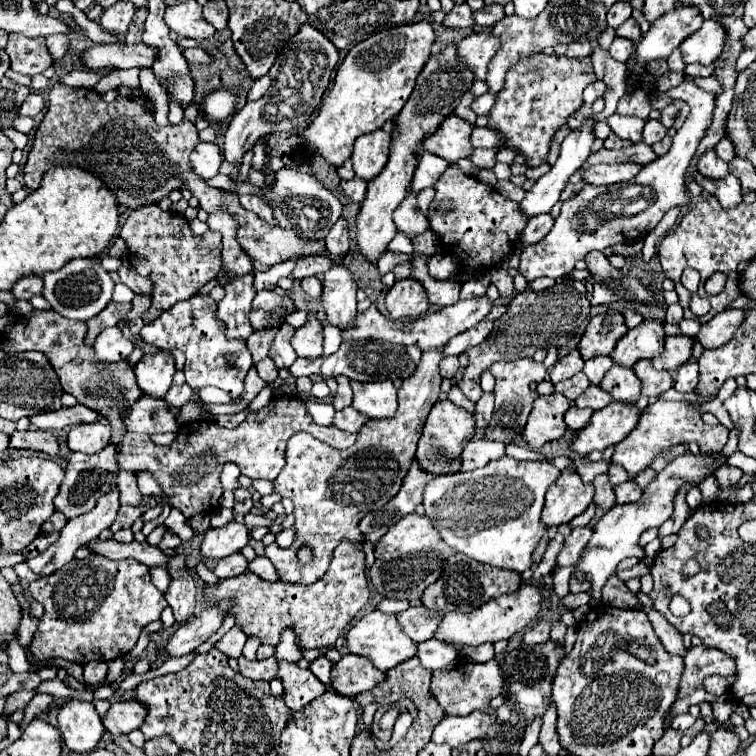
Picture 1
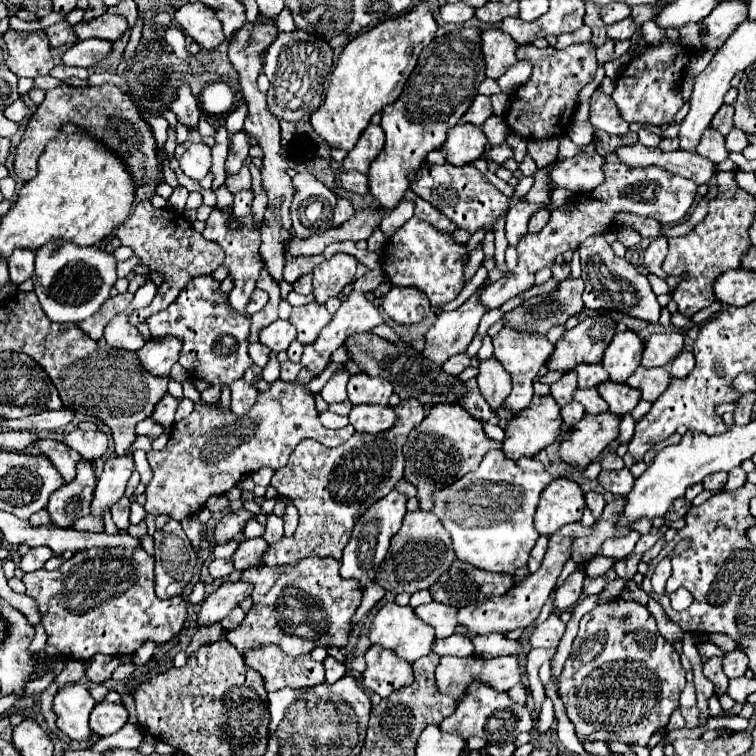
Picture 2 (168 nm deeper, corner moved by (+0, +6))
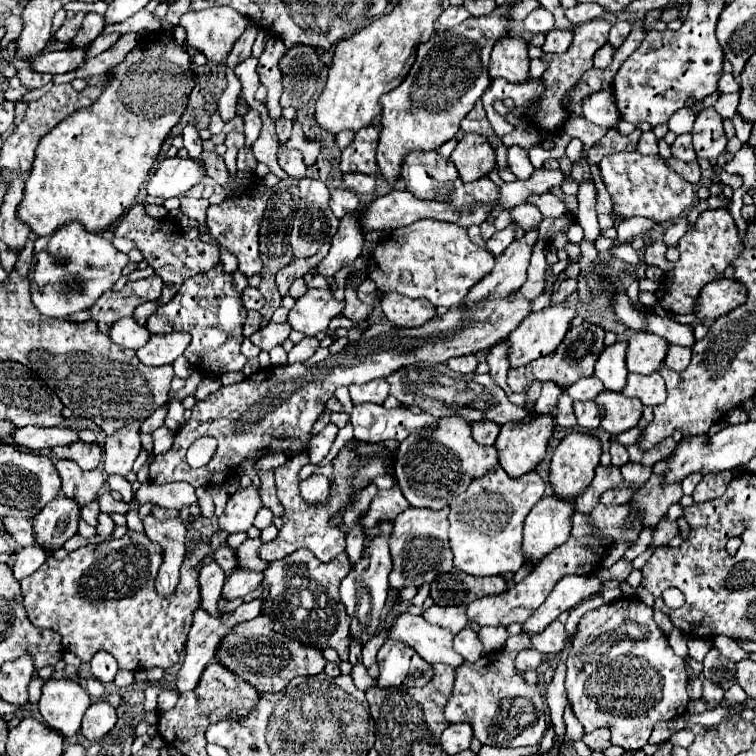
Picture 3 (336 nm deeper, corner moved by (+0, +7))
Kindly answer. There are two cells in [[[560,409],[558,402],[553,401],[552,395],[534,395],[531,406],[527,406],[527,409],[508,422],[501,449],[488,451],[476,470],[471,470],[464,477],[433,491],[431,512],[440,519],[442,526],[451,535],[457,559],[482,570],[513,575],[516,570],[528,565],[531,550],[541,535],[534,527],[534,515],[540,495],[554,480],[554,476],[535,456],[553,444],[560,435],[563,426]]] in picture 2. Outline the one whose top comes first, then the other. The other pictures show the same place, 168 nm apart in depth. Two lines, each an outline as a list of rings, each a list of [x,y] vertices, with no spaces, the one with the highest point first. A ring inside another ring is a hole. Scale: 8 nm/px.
[[[552,395],[533,396],[531,406],[522,410],[517,416],[508,422],[505,429],[505,436],[502,448],[509,458],[517,459],[523,456],[535,457],[558,438],[562,431],[563,420],[560,417],[561,407],[558,402],[553,401]]]
[[[503,448],[492,449],[486,453],[476,470],[471,470],[464,477],[433,491],[431,512],[440,519],[442,526],[451,535],[457,559],[482,570],[513,575],[519,568],[528,565],[531,550],[541,535],[534,527],[534,515],[540,495],[554,480],[554,476],[546,469],[538,458],[523,456],[512,459],[505,454]]]

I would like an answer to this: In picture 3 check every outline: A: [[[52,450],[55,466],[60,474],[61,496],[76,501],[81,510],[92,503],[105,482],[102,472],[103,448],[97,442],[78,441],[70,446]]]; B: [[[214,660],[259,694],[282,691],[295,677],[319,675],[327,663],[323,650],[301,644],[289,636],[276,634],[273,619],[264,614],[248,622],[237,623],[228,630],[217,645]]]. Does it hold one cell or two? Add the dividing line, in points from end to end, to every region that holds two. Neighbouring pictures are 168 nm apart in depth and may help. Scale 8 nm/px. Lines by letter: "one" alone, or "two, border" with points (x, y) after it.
A: two, border (56, 461), (58, 459), (68, 459), (76, 462), (85, 470), (101, 469)
B: one

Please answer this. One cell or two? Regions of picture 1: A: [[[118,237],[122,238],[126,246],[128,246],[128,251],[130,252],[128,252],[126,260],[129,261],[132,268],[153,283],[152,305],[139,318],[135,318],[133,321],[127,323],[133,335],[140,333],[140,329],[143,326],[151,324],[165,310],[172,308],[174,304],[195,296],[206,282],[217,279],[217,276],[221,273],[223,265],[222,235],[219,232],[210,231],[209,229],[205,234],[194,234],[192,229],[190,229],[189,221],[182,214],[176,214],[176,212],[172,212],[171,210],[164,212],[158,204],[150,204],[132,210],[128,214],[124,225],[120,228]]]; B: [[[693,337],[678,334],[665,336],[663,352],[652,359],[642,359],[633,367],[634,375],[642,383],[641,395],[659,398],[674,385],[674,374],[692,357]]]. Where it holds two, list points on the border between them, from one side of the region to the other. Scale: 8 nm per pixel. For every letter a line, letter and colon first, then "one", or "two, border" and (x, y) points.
A: one
B: two, border (651, 359), (651, 363), (656, 369), (666, 370), (673, 374)

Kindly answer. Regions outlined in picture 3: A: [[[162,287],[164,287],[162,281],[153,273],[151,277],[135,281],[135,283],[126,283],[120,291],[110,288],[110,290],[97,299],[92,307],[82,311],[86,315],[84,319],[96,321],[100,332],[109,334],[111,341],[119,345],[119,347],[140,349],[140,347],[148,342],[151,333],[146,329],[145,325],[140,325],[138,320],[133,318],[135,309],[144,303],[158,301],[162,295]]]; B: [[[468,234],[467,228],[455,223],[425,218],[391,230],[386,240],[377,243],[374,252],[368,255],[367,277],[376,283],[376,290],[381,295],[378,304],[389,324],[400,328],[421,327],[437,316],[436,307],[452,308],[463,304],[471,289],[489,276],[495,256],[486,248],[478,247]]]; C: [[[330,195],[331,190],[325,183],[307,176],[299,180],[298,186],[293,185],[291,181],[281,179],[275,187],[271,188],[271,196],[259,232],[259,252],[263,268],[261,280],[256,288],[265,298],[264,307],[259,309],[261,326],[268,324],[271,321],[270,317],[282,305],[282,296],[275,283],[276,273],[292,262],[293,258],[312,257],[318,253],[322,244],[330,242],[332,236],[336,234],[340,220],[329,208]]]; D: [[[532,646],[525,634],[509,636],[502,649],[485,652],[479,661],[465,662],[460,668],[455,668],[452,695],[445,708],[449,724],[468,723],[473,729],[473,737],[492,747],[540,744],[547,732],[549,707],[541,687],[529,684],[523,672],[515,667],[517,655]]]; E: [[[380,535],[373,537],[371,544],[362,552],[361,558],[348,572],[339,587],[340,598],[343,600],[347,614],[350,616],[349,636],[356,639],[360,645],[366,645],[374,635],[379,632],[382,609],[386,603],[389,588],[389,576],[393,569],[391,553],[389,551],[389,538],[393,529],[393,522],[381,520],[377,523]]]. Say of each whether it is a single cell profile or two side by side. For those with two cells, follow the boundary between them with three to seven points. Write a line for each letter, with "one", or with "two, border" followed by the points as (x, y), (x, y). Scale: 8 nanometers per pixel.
A: two, border (132, 317), (125, 316), (120, 318), (109, 329), (109, 333)
B: two, border (381, 295), (386, 292), (395, 291), (408, 297), (421, 297), (426, 299), (434, 308)
C: two, border (298, 186), (299, 201), (292, 218), (292, 226), (288, 236), (293, 257)
D: one
E: one

